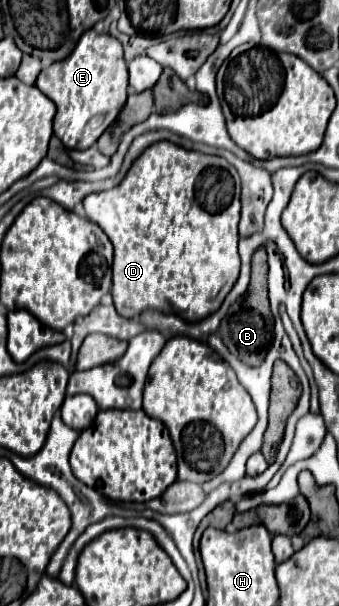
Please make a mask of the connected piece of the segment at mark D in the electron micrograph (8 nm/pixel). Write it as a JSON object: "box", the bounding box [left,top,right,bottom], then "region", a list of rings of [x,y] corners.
{"box":[83,141,239,323],"region":[[[161,141],[141,153],[121,185],[85,197],[83,207],[87,217],[97,223],[113,243],[111,295],[117,313],[123,317],[139,317],[141,311],[155,309],[161,313],[177,313],[189,323],[197,323],[221,307],[221,301],[225,301],[239,277],[239,175],[233,165],[221,157],[201,155]]]}

